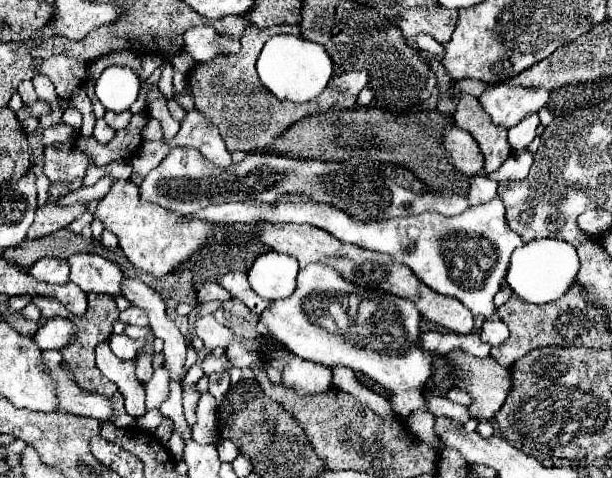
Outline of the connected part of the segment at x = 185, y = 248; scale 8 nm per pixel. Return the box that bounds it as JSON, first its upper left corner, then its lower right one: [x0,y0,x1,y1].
[94,181,236,277]

